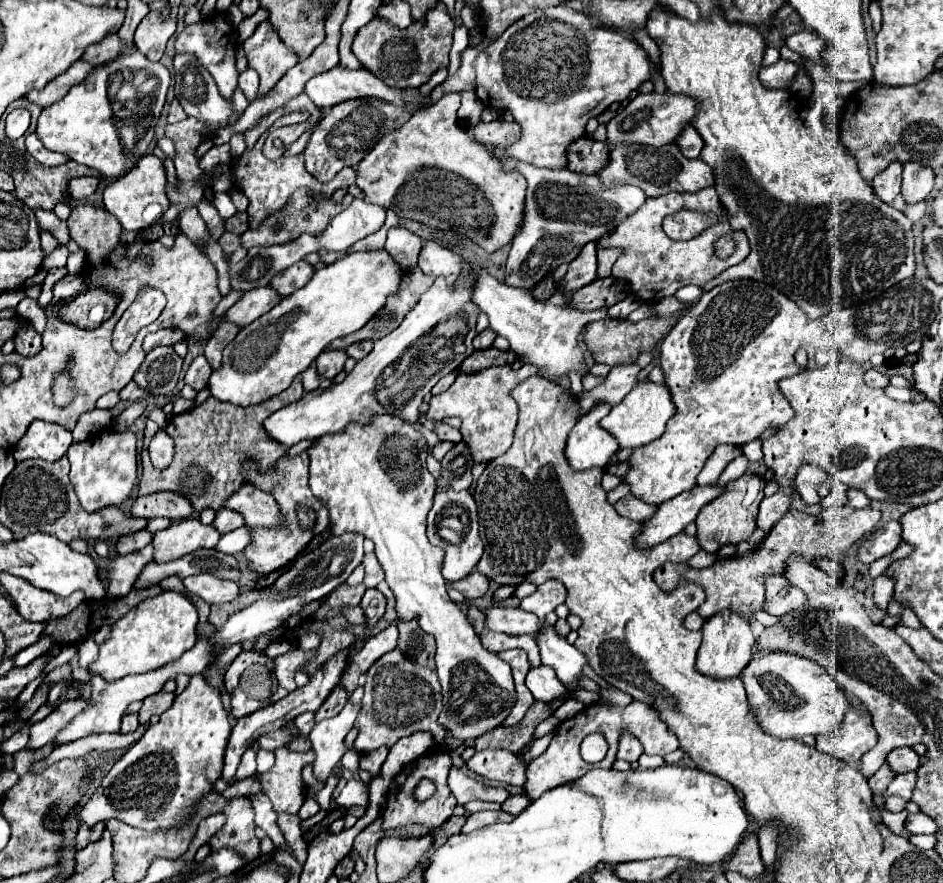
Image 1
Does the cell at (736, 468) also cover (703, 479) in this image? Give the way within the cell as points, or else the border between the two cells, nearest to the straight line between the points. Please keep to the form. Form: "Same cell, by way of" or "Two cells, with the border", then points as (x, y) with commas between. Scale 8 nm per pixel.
Two cells, with the border (717, 485), (717, 482), (721, 474), (727, 467), (727, 465), (735, 458), (737, 458), (739, 455), (743, 454)

